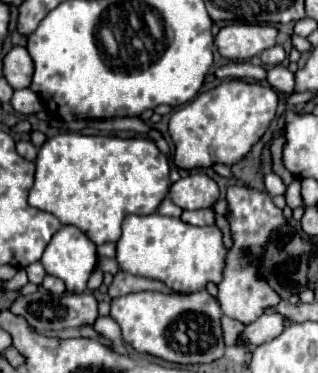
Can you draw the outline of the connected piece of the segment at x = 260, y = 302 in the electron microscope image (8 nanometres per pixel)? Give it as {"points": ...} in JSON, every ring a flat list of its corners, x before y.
{"points":[[231,186,227,190,227,202,231,212,229,224,233,232,233,246,229,248,227,266,219,284,219,304,225,316,235,318,243,324,251,324,263,314,263,308,267,308,267,304,277,304,281,300,277,292,271,292,271,288,267,288,267,284,259,280,259,256,263,254,269,234,283,226,287,220,267,192,251,190,247,186]]}

